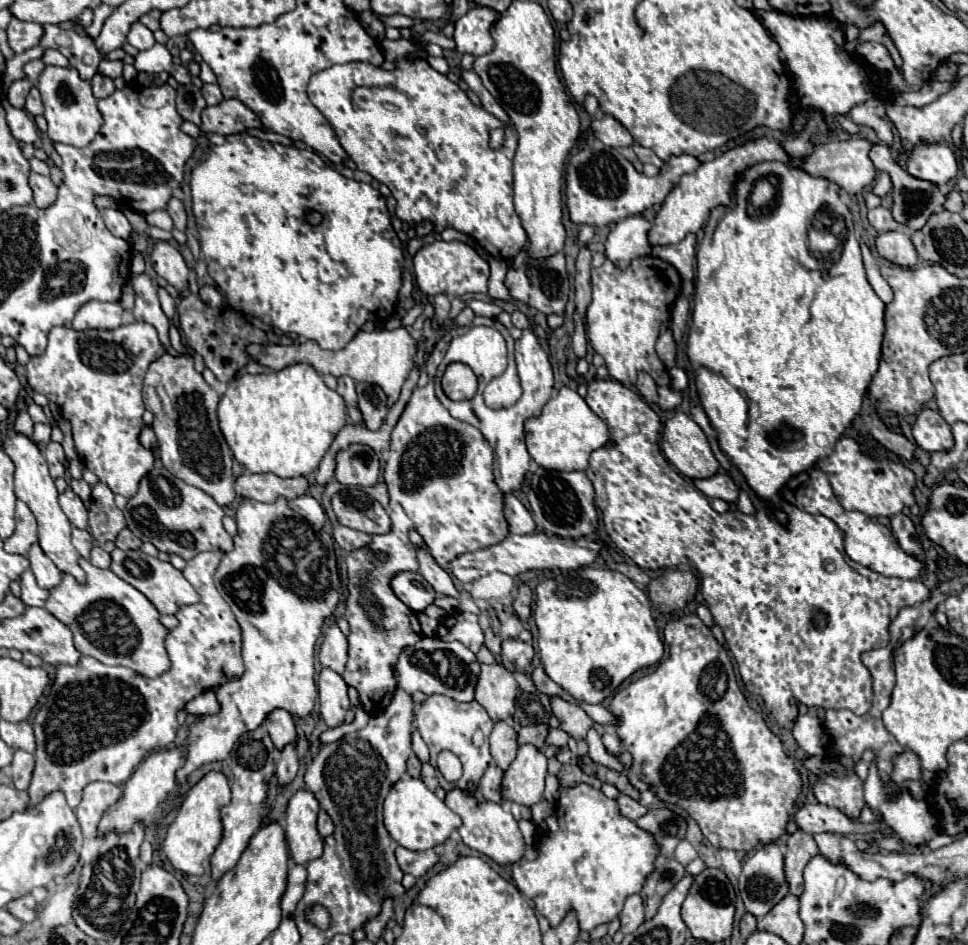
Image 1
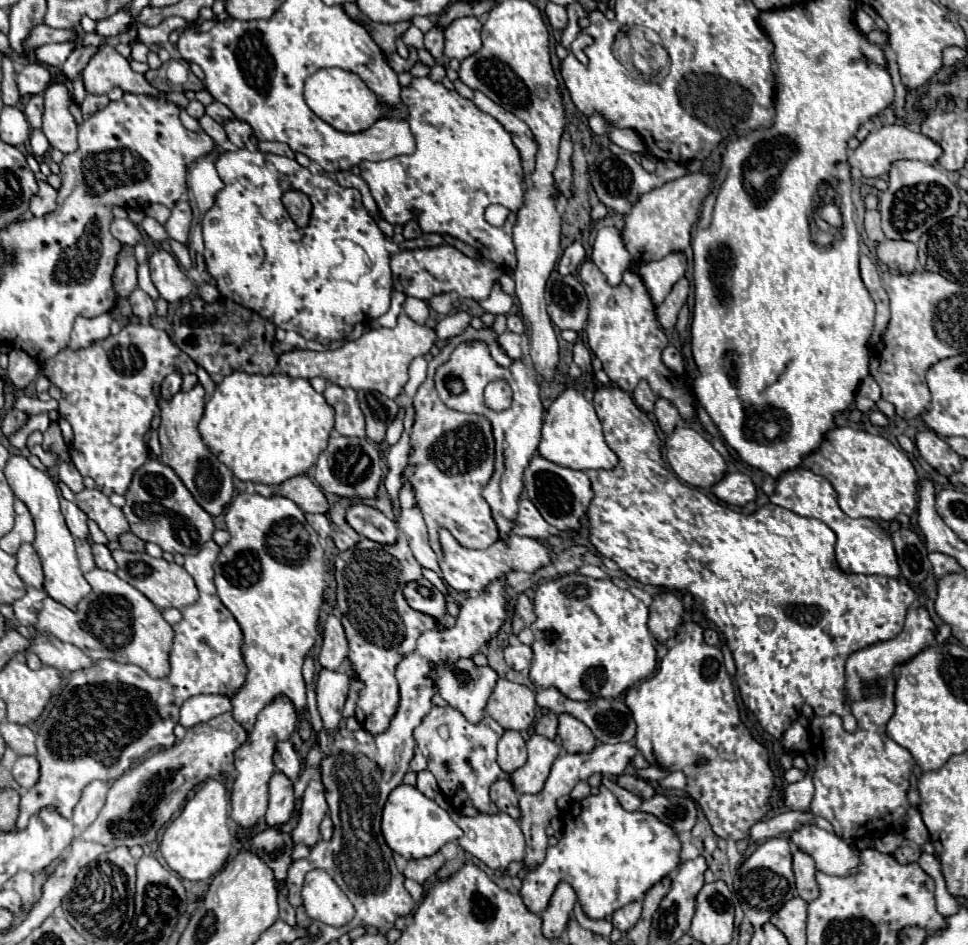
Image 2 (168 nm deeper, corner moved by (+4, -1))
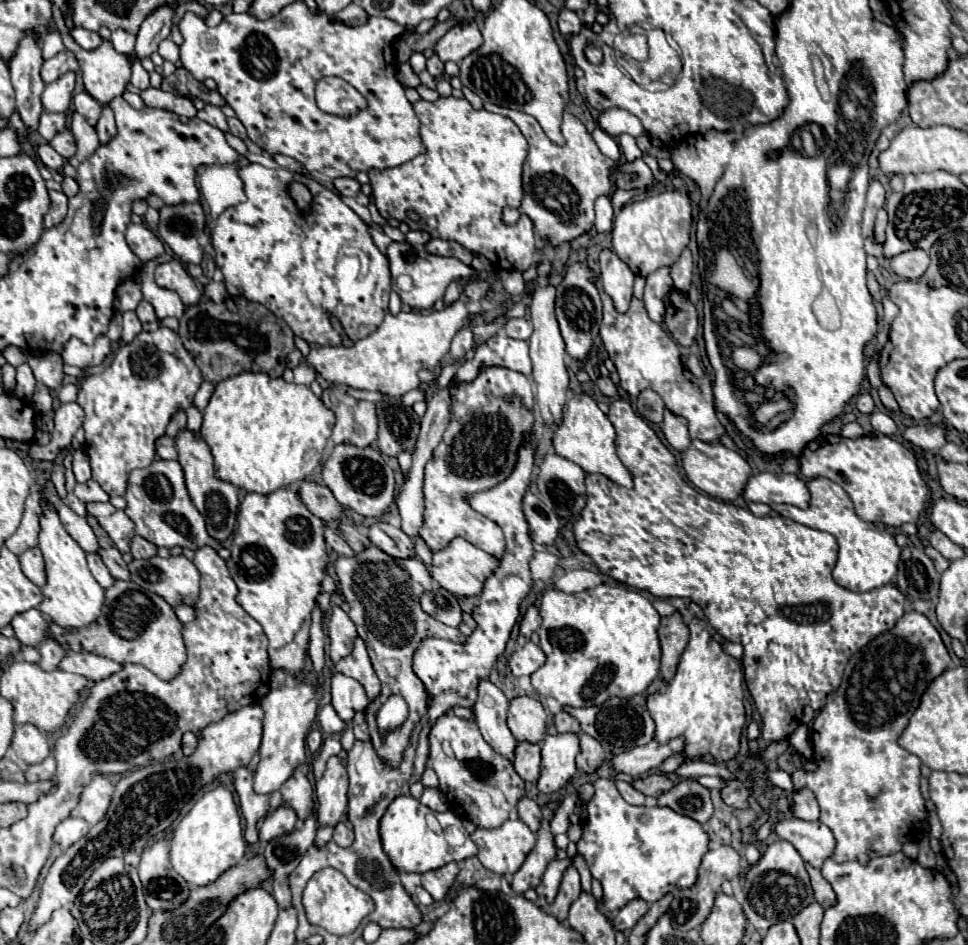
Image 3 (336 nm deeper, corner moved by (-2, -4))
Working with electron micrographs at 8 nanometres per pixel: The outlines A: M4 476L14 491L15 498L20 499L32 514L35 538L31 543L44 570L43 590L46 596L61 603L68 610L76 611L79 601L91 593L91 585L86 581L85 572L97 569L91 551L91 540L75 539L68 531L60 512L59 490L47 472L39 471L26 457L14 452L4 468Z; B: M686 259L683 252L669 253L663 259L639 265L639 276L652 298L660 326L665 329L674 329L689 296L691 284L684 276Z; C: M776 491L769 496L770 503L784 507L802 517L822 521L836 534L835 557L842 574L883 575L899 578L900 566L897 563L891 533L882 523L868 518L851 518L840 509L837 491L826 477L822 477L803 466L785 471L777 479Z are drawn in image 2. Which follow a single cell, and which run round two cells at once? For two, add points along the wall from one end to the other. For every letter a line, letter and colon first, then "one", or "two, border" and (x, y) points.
A: two, border (75, 539), (74, 549), (77, 561), (79, 567), (84, 572)
B: two, border (683, 276), (671, 287), (661, 303), (655, 308)
C: one

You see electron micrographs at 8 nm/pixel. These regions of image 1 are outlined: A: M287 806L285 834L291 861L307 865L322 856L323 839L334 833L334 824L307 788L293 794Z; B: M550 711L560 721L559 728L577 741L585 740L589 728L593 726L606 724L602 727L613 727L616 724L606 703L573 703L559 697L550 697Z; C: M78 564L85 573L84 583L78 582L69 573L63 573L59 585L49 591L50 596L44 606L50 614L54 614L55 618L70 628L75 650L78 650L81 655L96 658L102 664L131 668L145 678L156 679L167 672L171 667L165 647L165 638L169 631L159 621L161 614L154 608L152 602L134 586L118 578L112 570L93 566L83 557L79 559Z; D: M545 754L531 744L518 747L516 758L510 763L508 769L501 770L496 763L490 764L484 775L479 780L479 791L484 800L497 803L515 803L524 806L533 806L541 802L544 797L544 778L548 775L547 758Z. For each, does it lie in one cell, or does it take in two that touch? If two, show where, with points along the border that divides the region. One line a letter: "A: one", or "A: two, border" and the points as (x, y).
A: two, border (320, 809), (316, 817), (316, 828), (323, 838)
B: two, border (580, 703), (579, 705), (596, 725)
C: one
D: two, border (504, 771), (500, 785), (500, 795), (504, 802)

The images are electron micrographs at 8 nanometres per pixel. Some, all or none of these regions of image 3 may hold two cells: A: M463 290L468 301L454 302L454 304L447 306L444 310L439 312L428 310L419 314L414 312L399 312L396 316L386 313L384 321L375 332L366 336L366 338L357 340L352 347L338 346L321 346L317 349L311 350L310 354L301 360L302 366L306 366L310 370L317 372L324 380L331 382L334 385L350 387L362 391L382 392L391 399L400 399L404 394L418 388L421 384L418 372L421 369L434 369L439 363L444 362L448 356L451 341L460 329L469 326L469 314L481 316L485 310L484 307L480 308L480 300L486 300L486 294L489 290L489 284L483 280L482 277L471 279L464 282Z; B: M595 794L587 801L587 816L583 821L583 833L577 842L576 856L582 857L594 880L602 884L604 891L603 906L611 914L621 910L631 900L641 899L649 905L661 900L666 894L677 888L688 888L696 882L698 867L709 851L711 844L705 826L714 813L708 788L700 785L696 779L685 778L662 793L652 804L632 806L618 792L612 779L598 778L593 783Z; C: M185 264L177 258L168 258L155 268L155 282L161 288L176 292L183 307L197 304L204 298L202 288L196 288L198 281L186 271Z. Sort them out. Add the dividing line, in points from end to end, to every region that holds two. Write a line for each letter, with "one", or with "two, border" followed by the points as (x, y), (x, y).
A: one
B: two, border (654, 803), (673, 809), (681, 815), (689, 816), (704, 826)
C: one

